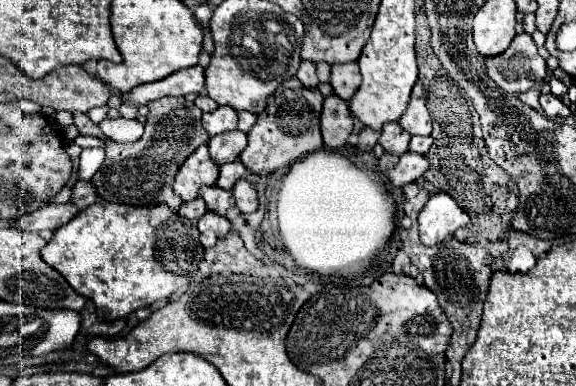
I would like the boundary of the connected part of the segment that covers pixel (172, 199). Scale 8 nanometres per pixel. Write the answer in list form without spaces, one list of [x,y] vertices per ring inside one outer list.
[[[162,97],[158,101],[150,101],[148,109],[150,113],[146,115],[144,125],[146,131],[134,143],[116,143],[108,139],[86,113],[74,113],[74,125],[80,135],[94,135],[106,143],[106,159],[92,177],[102,199],[136,207],[154,207],[164,203],[172,211],[178,211],[182,199],[172,189],[174,177],[186,157],[210,141],[210,135],[202,127],[202,111],[184,97]]]

